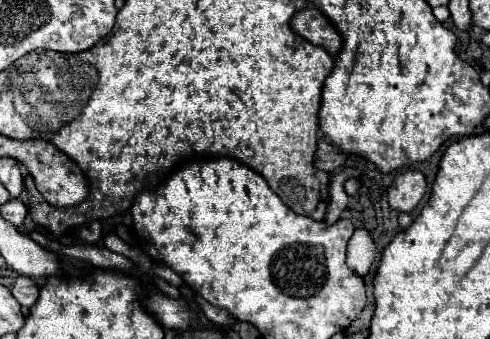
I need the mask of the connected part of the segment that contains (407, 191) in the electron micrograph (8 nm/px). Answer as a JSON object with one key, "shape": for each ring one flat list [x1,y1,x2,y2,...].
{"shape":[[419,170,399,172,389,186,389,204,399,212,411,212,423,198,427,188,425,174]]}

